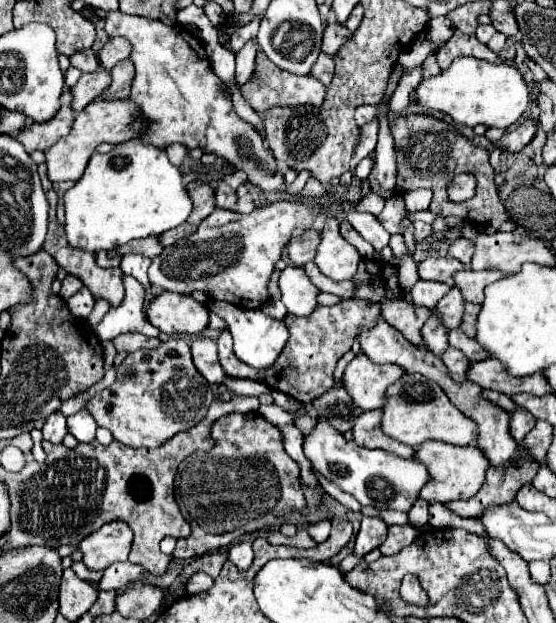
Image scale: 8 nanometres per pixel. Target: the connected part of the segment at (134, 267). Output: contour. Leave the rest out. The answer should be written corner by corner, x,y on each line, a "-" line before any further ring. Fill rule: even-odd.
125,255
121,259
121,271
125,275
131,275
135,277
147,291
147,297
151,297
151,283
147,279
147,269
151,265
151,259
149,257
143,257
143,255

